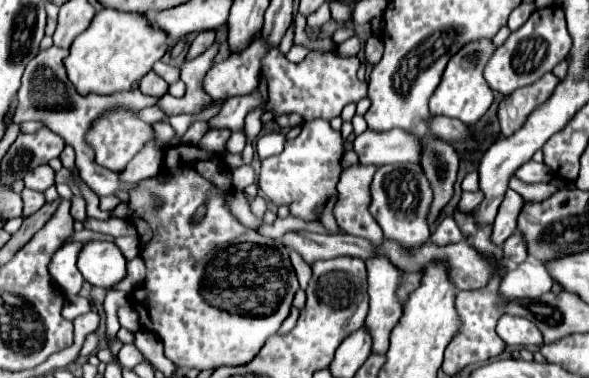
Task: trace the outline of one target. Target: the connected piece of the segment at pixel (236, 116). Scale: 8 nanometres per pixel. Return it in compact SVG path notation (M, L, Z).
M252 92L248 96L234 96L228 98L220 110L218 116L214 116L208 124L210 128L230 128L230 130L242 130L244 128L244 116L248 110L262 104L262 96L258 92Z

